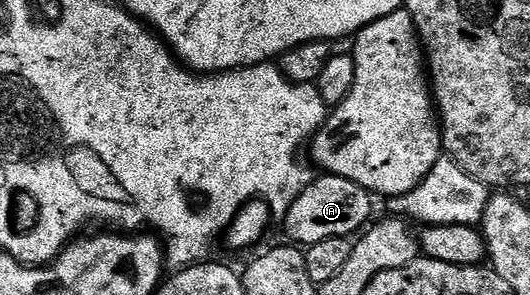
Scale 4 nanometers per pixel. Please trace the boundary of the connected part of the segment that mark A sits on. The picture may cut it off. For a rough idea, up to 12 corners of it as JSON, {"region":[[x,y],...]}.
{"region":[[323,172],[281,222],[303,248],[372,221],[371,191]]}

